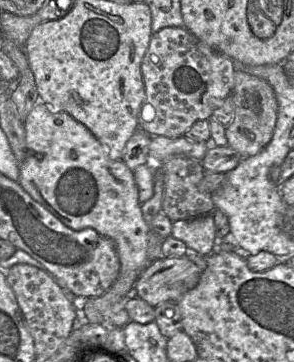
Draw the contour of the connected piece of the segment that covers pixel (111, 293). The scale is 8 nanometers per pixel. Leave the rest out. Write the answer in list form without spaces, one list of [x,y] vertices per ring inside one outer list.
[[[42,101],[23,123],[27,154],[19,164],[22,188],[67,227],[75,231],[92,228],[115,243],[120,260],[118,277],[103,295],[89,298],[82,310],[84,321],[108,326],[108,316],[125,308],[135,282],[149,264],[150,226],[142,216],[134,173],[121,159],[109,159],[85,125],[65,112],[50,112]]]

